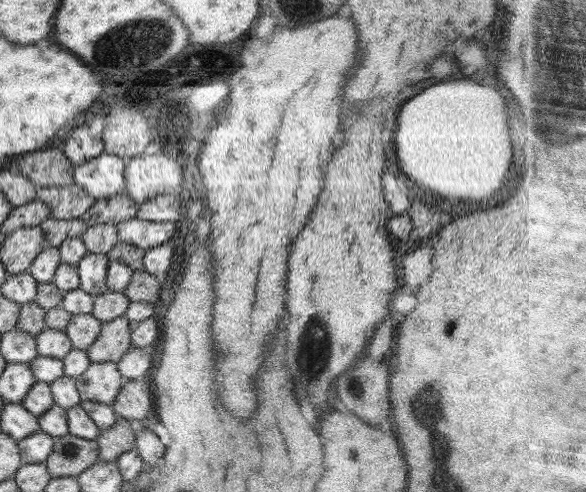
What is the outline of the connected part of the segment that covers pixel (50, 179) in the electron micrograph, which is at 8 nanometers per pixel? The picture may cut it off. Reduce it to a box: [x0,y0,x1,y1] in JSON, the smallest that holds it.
[20,149,75,187]

